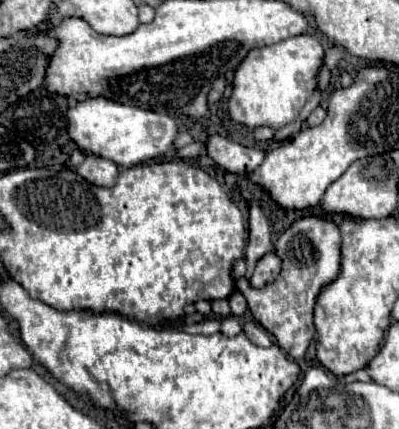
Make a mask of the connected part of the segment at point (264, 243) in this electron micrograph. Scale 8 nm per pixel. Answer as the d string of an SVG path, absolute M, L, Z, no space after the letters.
M251 204L250 219L248 219L248 227L250 227L250 235L248 235L248 247L246 247L246 263L248 263L248 271L246 277L252 275L258 259L262 255L266 255L268 251L274 249L274 243L270 239L270 227L268 227L268 219L262 213L260 205Z

